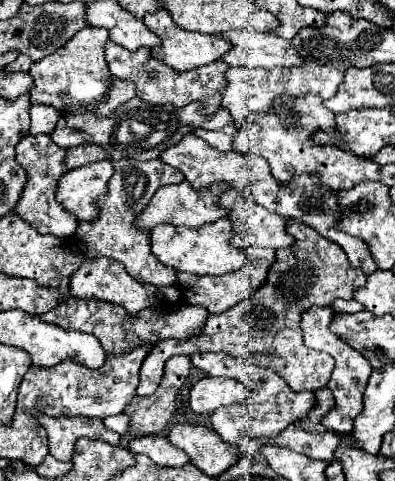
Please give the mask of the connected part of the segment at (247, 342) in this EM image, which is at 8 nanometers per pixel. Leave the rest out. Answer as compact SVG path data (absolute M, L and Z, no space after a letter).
M287 220L287 232L295 238L295 242L289 246L293 258L287 258L287 262L275 262L267 274L265 284L251 298L235 304L223 314L211 314L201 330L201 336L187 342L161 340L151 348L151 354L147 354L141 366L141 382L137 388L139 396L149 396L155 392L164 374L165 362L171 356L191 356L195 352L225 352L229 356L247 358L255 364L275 370L295 392L315 392L327 386L333 372L333 358L303 344L299 326L301 314L315 304L329 306L337 298L351 300L353 290L363 286L365 274L351 268L345 252L335 242L323 238L313 228L303 226L303 222Z

